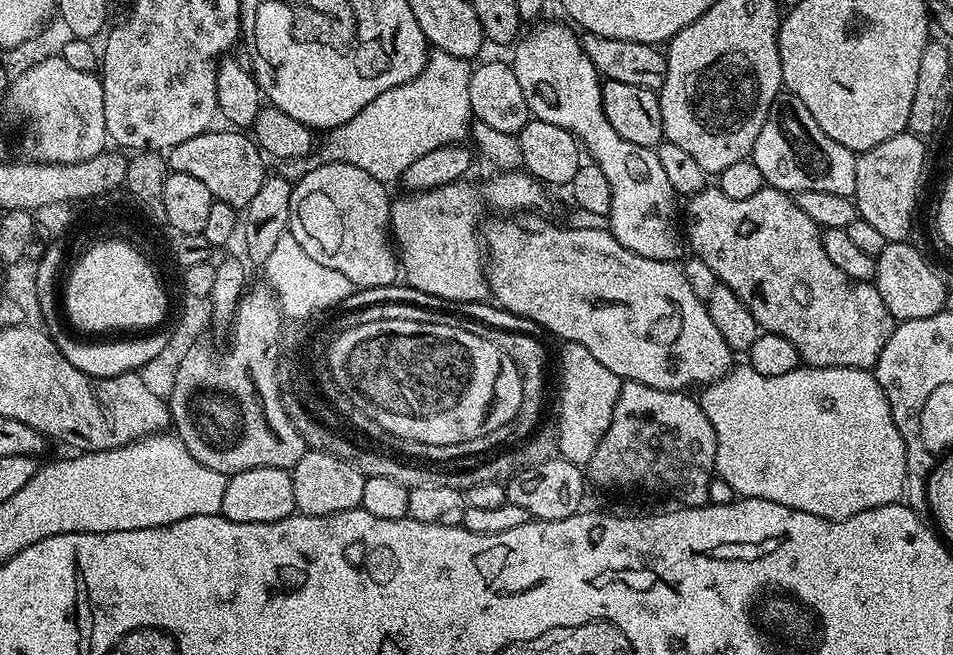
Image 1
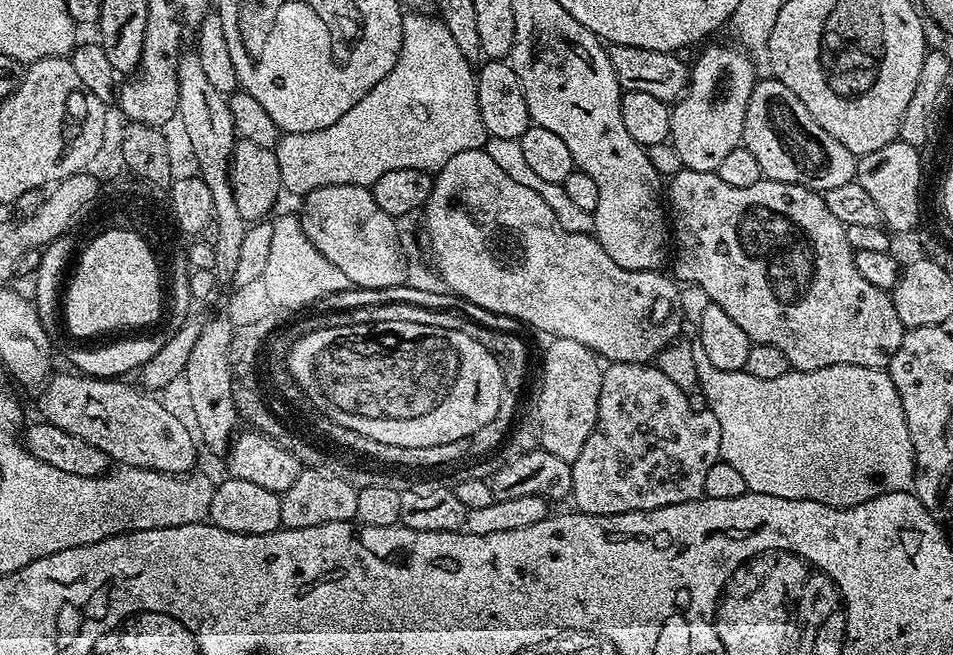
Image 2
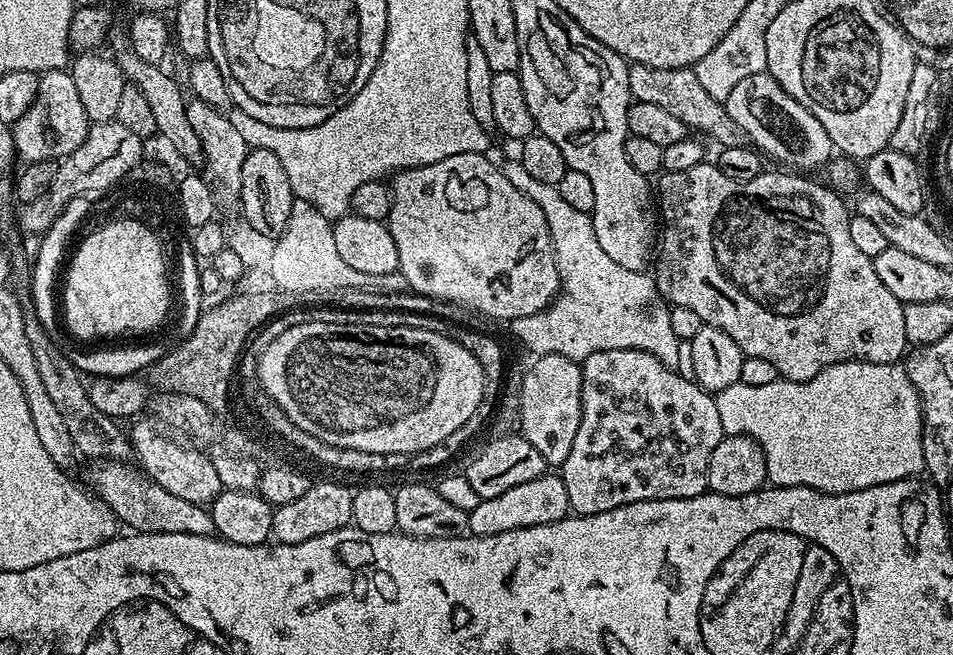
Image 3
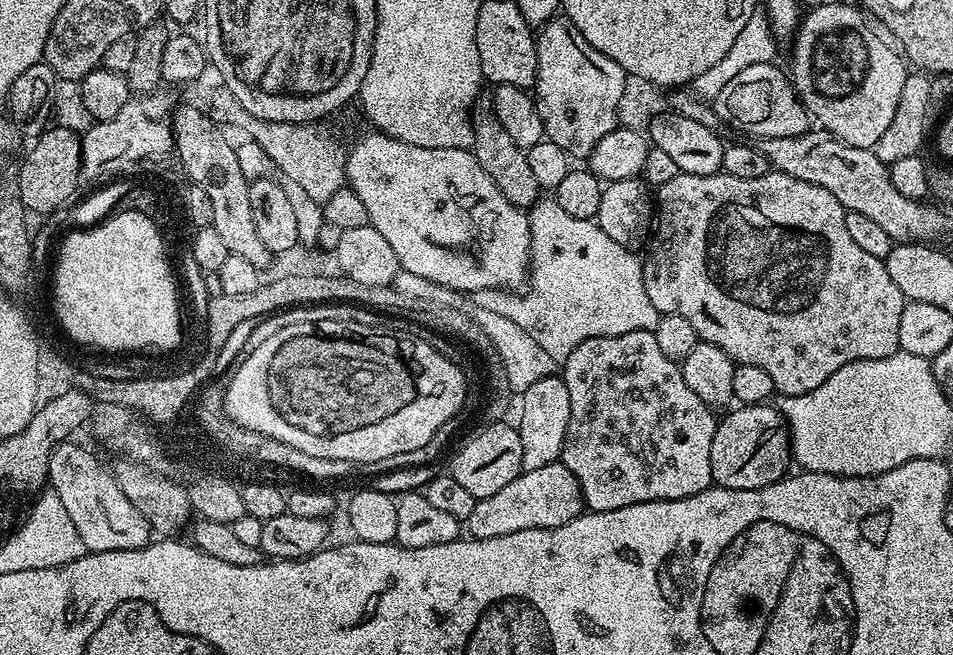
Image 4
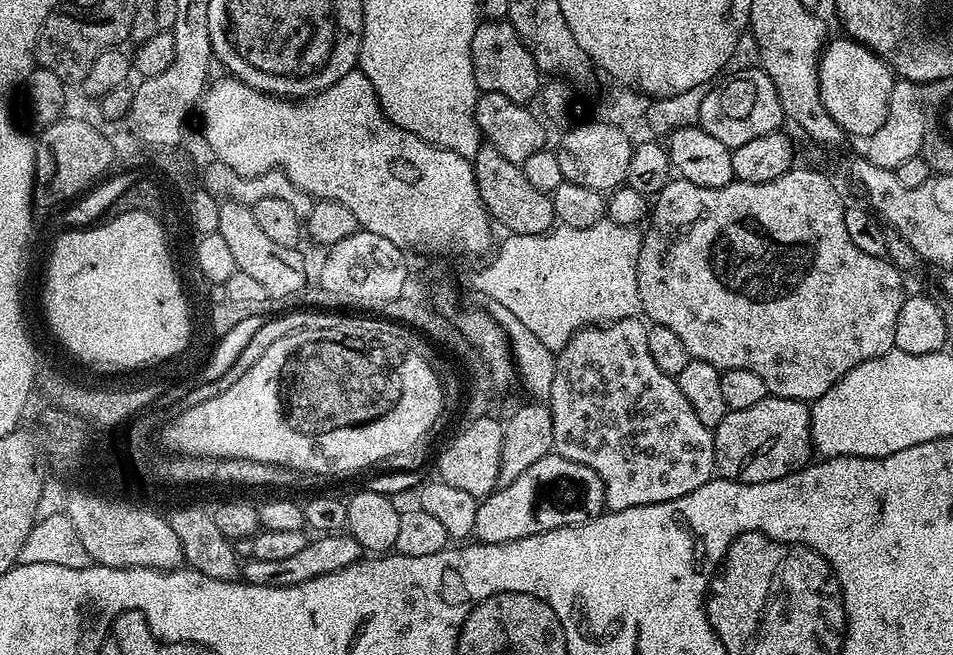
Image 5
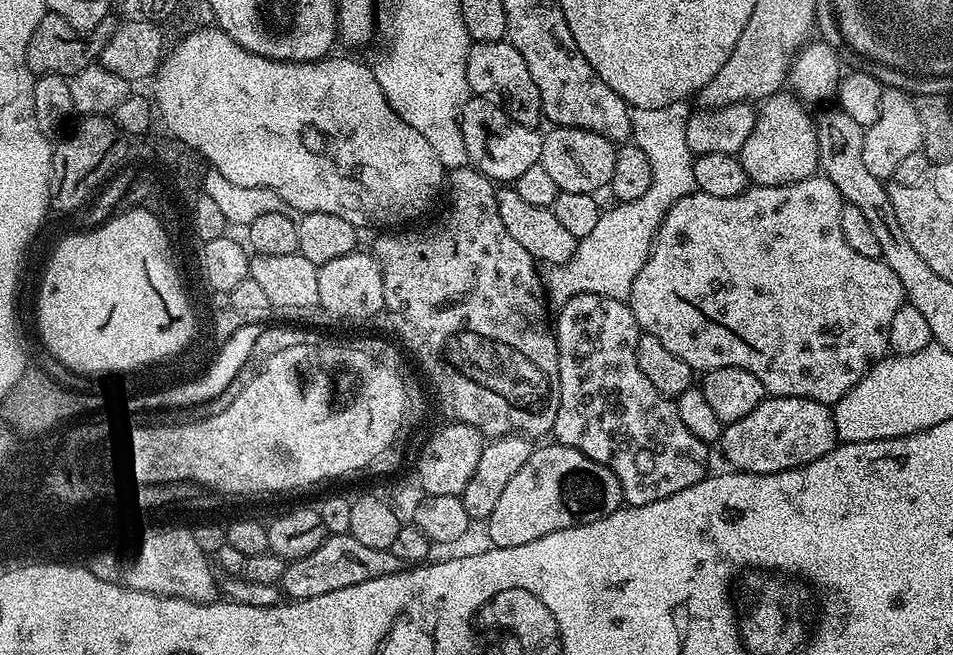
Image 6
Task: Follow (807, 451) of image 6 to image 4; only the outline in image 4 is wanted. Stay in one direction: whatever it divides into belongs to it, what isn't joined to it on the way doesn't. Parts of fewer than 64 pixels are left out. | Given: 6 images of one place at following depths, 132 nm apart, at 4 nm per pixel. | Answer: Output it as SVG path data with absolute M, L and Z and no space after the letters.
M771 403L767 404L746 404L743 406L736 406L727 413L729 414L725 420L721 419L714 430L714 442L710 442L710 470L712 471L712 482L717 488L733 488L734 490L754 490L762 486L770 486L774 482L783 480L785 476L789 475L790 468L788 464L793 463L792 459L792 434L788 431L788 421L780 412L779 407L773 406Z

